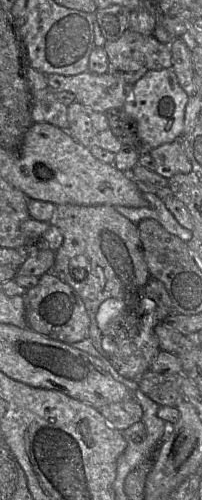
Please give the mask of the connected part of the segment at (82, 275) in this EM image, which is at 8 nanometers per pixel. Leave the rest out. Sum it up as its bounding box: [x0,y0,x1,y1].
[49,204,162,381]

